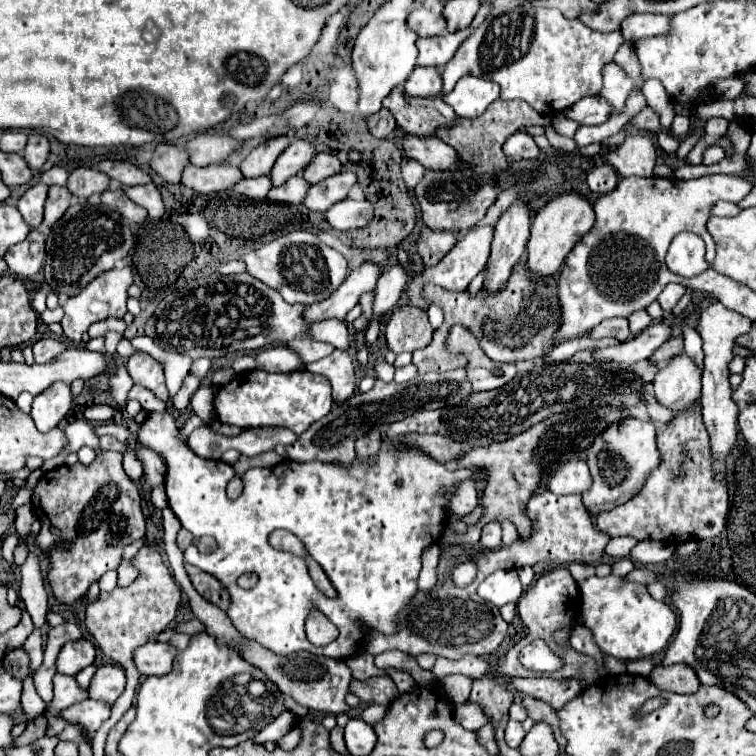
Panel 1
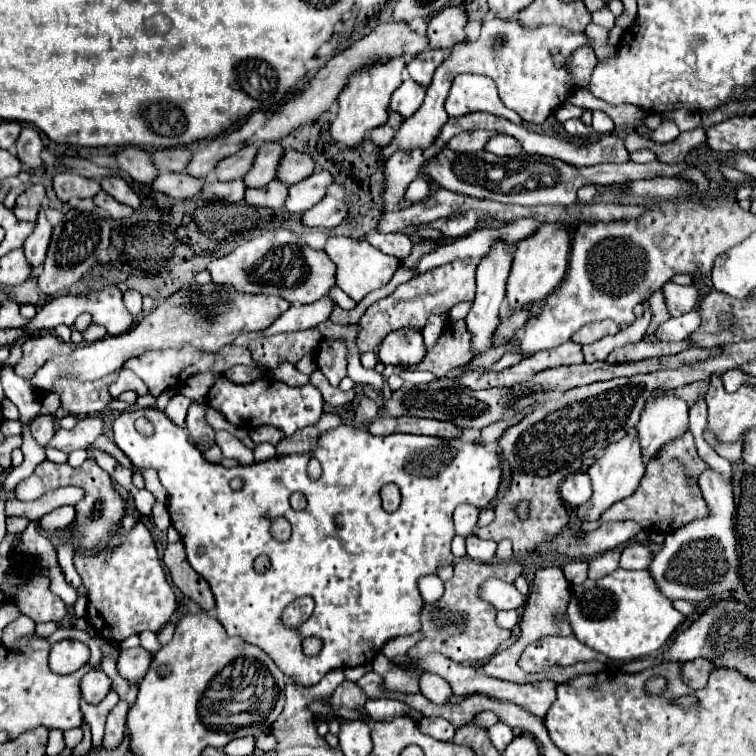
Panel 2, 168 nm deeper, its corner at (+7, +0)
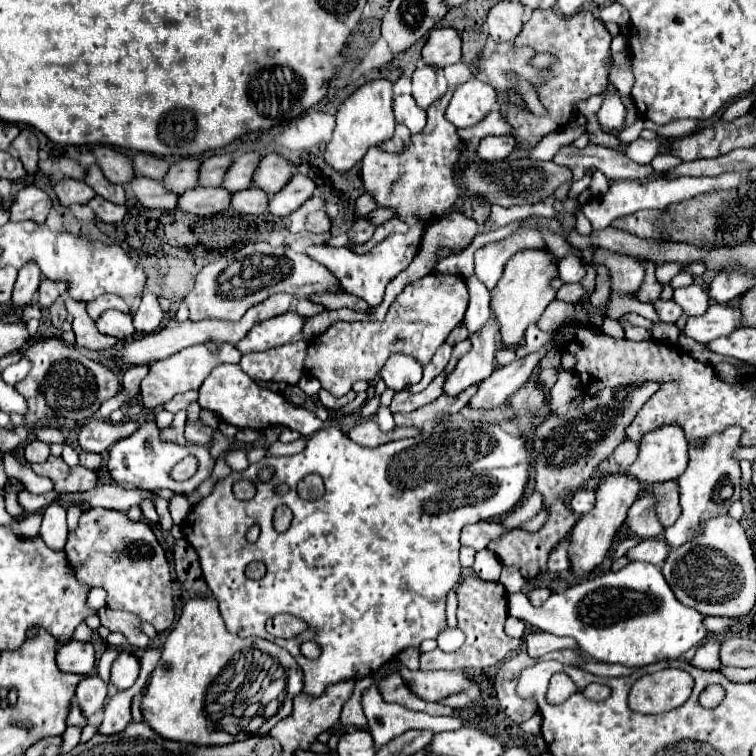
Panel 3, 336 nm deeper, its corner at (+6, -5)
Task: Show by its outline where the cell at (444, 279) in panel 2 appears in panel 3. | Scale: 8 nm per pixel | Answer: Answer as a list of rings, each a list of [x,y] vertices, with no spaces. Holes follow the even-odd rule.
[[[429,273],[409,283],[397,295],[383,323],[337,321],[329,325],[321,335],[313,337],[307,347],[305,371],[319,379],[325,391],[341,397],[353,387],[355,381],[373,381],[393,353],[411,355],[421,365],[427,365],[447,335],[453,331],[453,327],[463,323],[467,303],[469,293],[465,279],[449,273]]]

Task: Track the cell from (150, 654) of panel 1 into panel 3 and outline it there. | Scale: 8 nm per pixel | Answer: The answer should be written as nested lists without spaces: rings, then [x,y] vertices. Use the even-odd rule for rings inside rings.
[[[121,651],[111,665],[111,683],[117,689],[129,689],[139,675],[139,659],[127,651]]]

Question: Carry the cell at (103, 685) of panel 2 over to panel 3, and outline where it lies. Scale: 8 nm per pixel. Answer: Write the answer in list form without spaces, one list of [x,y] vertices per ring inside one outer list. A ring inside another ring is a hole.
[[[89,675],[77,685],[75,697],[79,701],[83,715],[89,717],[103,709],[105,699],[107,699],[107,683],[99,675]]]

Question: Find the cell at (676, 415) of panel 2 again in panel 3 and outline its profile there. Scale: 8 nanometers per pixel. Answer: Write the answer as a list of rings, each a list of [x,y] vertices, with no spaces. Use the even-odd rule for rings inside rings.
[[[677,425],[661,427],[641,439],[639,457],[629,473],[643,485],[677,481],[687,469],[689,443]]]

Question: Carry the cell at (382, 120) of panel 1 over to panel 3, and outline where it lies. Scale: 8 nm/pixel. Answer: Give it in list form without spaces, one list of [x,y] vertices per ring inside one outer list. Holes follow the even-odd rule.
[[[397,125],[393,139],[385,141],[385,145],[381,145],[381,147],[383,147],[387,153],[401,153],[405,147],[409,147],[409,137],[411,137],[409,129],[407,129],[405,125]]]

